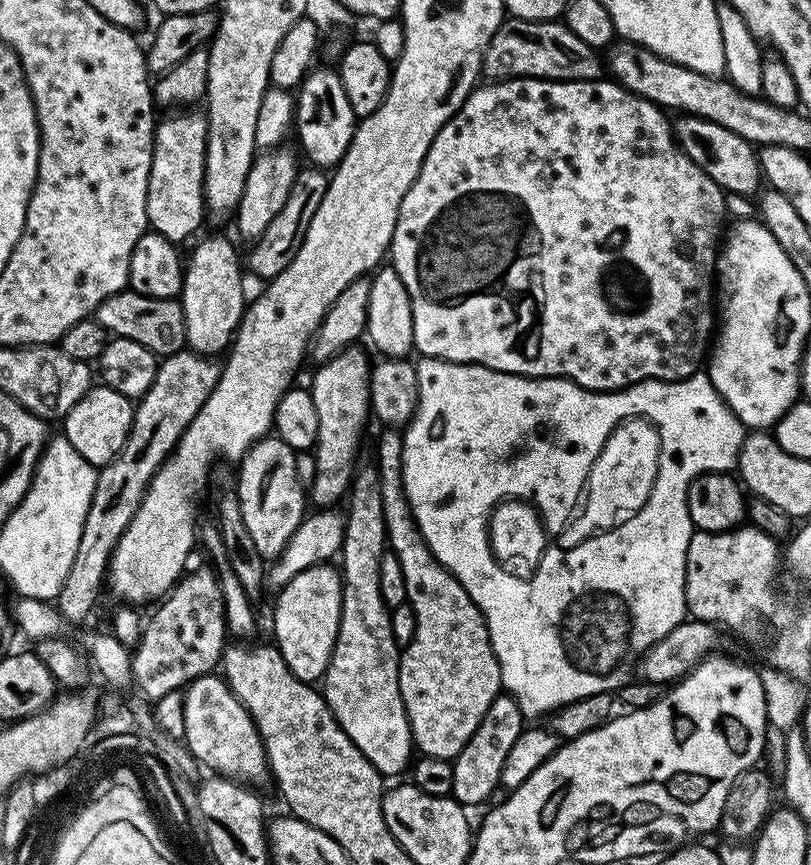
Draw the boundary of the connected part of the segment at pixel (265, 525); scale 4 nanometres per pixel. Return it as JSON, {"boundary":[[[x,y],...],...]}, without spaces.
{"boundary":[[[269,434],[252,445],[238,462],[240,477],[234,491],[242,506],[242,522],[246,522],[246,530],[250,530],[254,550],[268,562],[282,554],[286,542],[290,542],[294,530],[298,530],[306,515],[306,488],[298,478],[296,454],[279,436]]]}

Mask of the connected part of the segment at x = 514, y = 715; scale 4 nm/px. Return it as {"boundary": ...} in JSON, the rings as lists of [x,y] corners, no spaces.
{"boundary":[[[501,694],[486,710],[482,722],[478,722],[478,730],[466,742],[466,746],[452,760],[454,770],[454,790],[451,797],[463,806],[480,804],[495,788],[501,787],[500,775],[502,774],[502,762],[506,762],[506,754],[510,754],[510,746],[518,739],[526,727],[526,717],[518,706],[514,697]]]}

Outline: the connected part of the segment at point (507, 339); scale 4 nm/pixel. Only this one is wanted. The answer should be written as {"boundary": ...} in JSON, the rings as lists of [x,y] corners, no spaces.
{"boundary":[[[514,77],[495,82],[484,82],[473,88],[464,105],[452,116],[451,120],[445,122],[442,130],[438,130],[438,134],[422,162],[418,178],[410,186],[410,190],[406,190],[406,198],[402,198],[398,222],[394,226],[392,235],[390,264],[396,269],[398,278],[402,278],[402,282],[410,294],[412,317],[414,318],[412,342],[415,351],[417,353],[420,351],[421,357],[432,356],[435,360],[449,360],[455,364],[481,364],[496,372],[509,372],[515,376],[573,380],[578,386],[588,388],[591,392],[619,392],[620,389],[628,388],[631,384],[641,384],[643,380],[684,380],[687,376],[693,376],[695,372],[701,371],[710,352],[710,341],[714,336],[714,277],[716,276],[718,245],[722,240],[720,227],[724,224],[726,192],[677,147],[677,143],[673,139],[669,117],[664,116],[667,115],[658,105],[651,104],[649,100],[643,100],[641,96],[636,96],[632,92],[627,92],[621,84],[608,78],[580,81]]]}

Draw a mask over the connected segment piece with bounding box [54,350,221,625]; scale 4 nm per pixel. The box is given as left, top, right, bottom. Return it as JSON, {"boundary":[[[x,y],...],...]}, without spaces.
{"boundary":[[[191,350],[178,351],[157,363],[153,384],[135,405],[130,434],[122,450],[96,473],[94,498],[90,498],[90,510],[86,510],[82,538],[78,538],[78,554],[74,554],[70,574],[66,574],[66,582],[62,582],[62,590],[54,601],[55,608],[69,625],[82,623],[95,610],[100,595],[106,592],[108,563],[114,550],[122,534],[126,534],[126,526],[130,526],[154,474],[172,455],[180,435],[194,422],[194,414],[210,398],[220,378],[221,365],[216,363],[215,359]]]}

